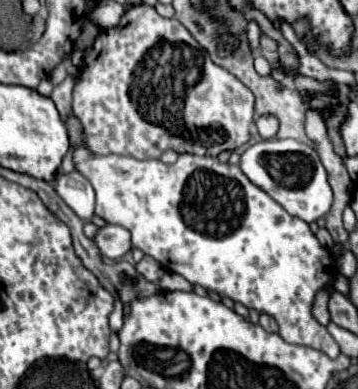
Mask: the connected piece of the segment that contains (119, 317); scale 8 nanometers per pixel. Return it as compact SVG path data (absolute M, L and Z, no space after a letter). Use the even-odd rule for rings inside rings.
M113 293L114 297L114 310L109 316L109 326L113 332L119 331L123 326L123 305L119 293Z

